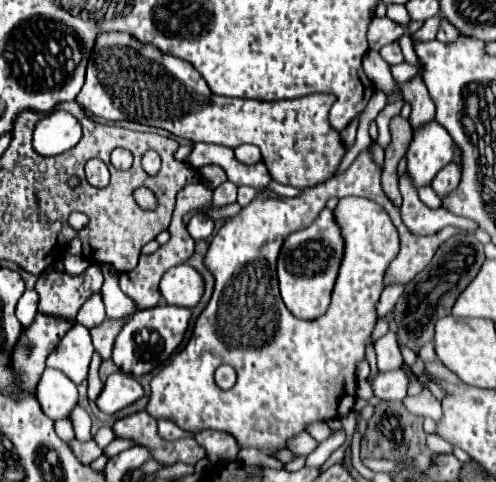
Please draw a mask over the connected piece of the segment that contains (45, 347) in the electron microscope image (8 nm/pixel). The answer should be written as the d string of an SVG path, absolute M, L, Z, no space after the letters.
M38 314L32 322L32 328L24 328L24 344L16 350L16 370L20 372L22 386L26 390L34 390L44 368L46 368L46 356L56 348L56 344L62 340L64 332L68 332L72 324L66 320L56 320L44 314Z

